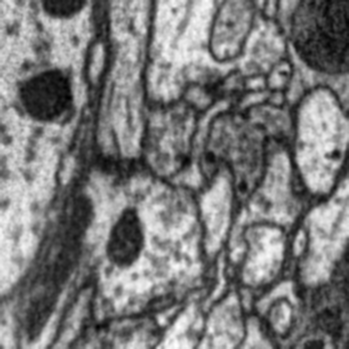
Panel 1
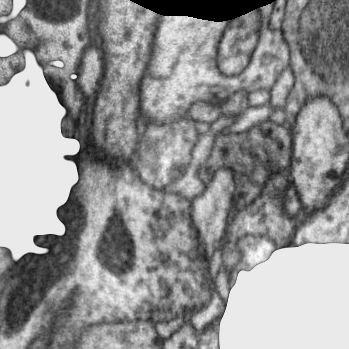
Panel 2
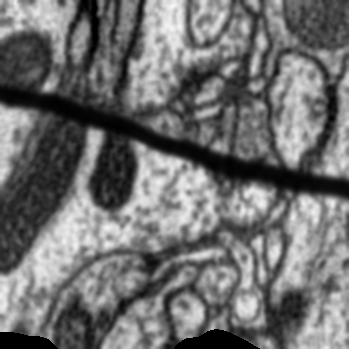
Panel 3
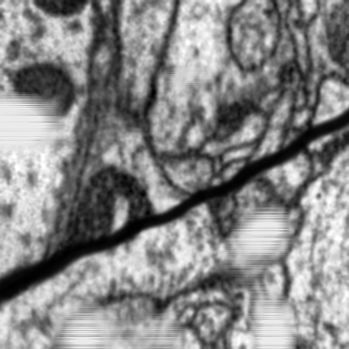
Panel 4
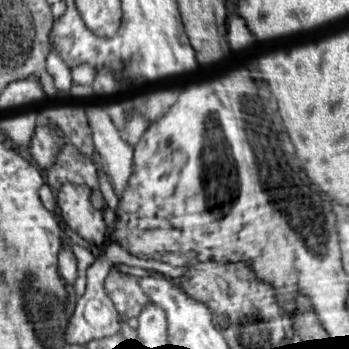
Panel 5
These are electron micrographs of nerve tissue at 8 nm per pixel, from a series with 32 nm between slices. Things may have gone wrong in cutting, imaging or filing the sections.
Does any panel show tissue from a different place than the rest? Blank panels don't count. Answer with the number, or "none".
none

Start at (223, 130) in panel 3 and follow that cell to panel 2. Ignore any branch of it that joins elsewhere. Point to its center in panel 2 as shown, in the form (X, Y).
(211, 213)

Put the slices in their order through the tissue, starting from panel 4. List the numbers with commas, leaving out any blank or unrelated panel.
4, 3, 5, 2, 1

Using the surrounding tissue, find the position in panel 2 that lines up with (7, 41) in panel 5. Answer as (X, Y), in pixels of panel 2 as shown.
(327, 39)

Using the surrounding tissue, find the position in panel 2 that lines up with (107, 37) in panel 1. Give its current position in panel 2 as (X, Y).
(102, 47)

